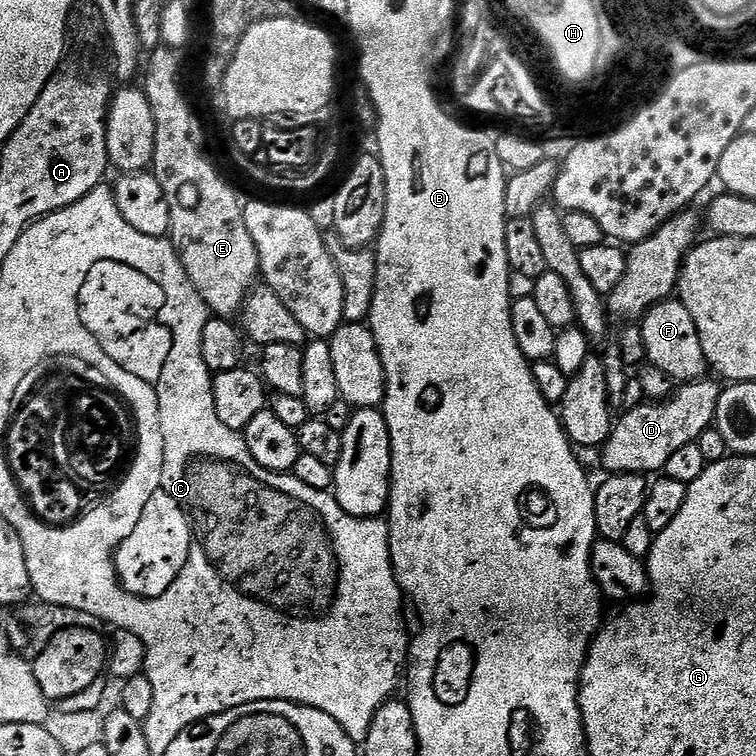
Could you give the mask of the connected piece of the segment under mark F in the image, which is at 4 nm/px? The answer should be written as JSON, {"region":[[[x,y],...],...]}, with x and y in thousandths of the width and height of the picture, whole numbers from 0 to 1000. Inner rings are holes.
{"region":[[[885,394],[866,402],[849,419],[853,468],[856,480],[864,481],[878,497],[885,497],[893,505],[914,505],[933,501],[939,483],[931,471],[926,443],[921,435],[913,410],[898,394]]]}

